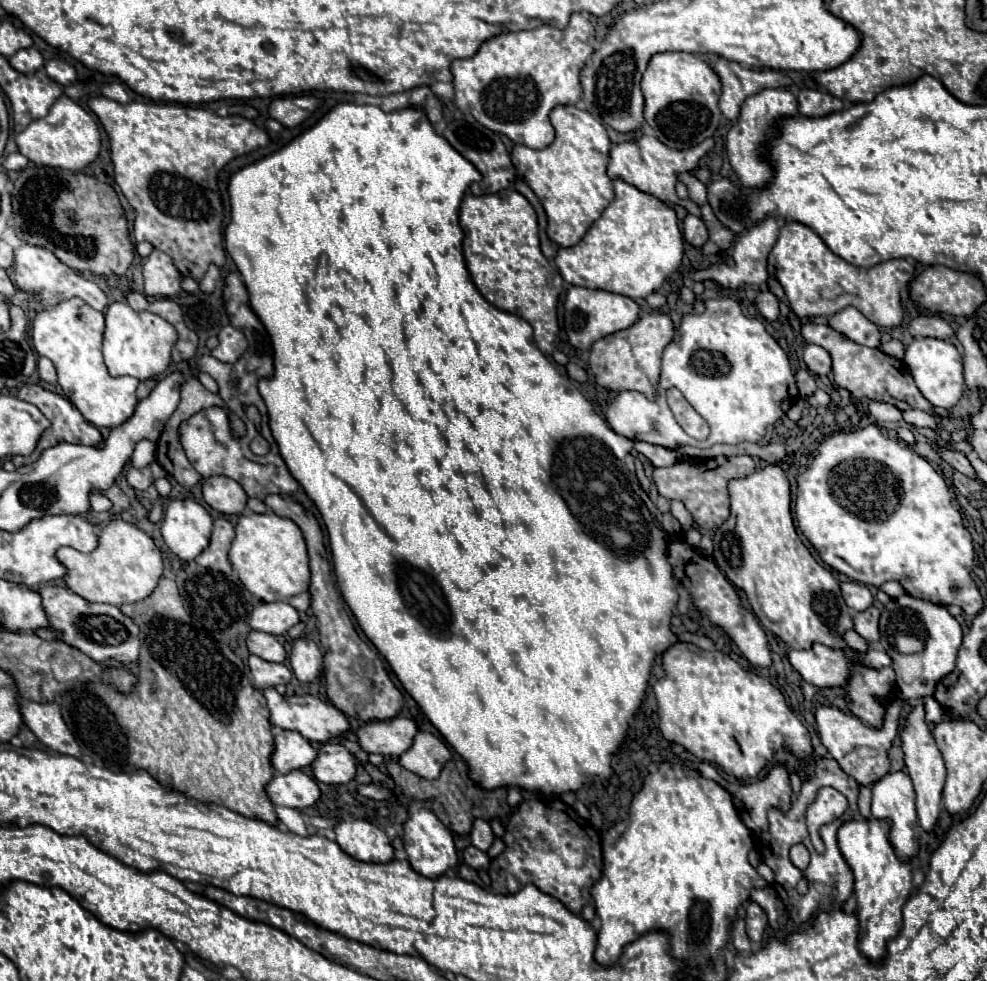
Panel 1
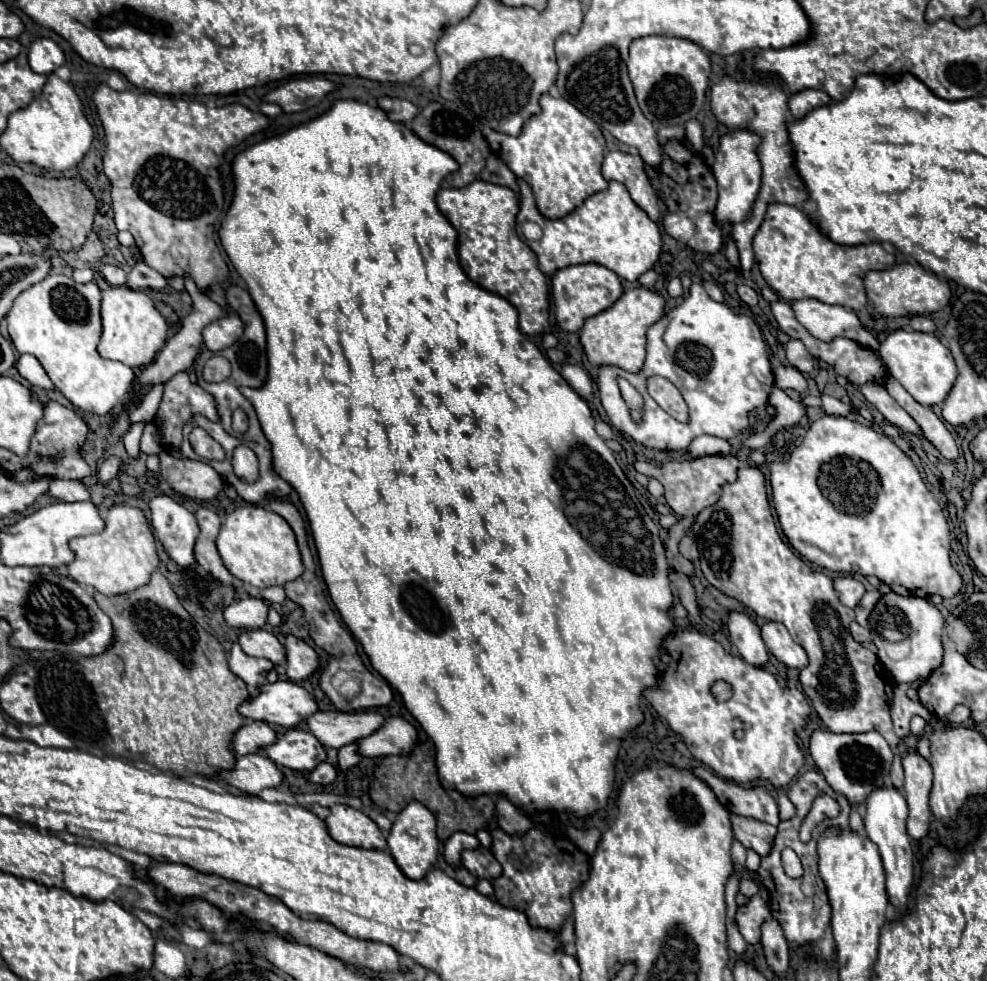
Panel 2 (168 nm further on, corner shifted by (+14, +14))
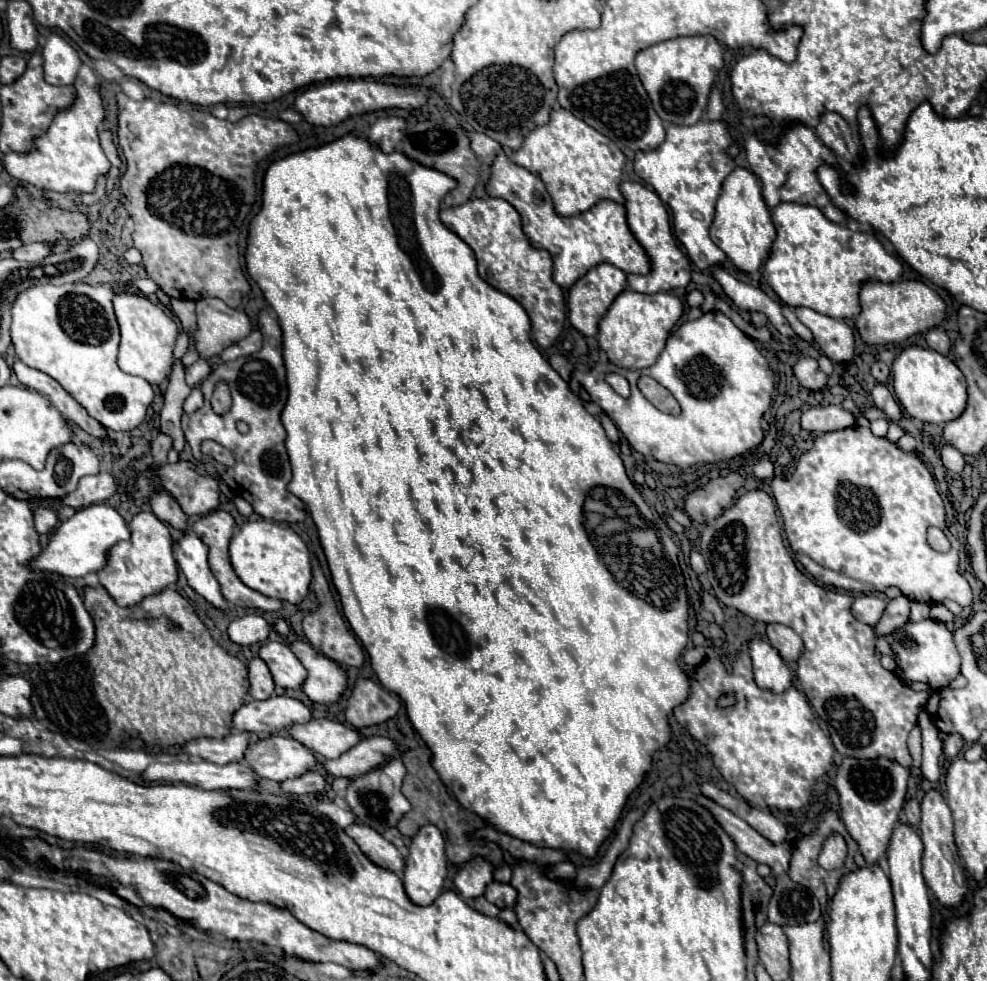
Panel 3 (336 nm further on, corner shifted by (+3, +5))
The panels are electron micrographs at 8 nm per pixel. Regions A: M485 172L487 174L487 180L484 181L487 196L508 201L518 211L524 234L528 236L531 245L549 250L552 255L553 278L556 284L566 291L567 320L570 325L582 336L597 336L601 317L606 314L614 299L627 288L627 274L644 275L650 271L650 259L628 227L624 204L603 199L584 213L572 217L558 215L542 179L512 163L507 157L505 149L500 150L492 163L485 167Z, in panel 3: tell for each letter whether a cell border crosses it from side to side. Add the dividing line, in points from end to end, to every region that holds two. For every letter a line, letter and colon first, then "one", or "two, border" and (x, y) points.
A: two, border (626, 274), (609, 262), (600, 262), (582, 275), (568, 291)

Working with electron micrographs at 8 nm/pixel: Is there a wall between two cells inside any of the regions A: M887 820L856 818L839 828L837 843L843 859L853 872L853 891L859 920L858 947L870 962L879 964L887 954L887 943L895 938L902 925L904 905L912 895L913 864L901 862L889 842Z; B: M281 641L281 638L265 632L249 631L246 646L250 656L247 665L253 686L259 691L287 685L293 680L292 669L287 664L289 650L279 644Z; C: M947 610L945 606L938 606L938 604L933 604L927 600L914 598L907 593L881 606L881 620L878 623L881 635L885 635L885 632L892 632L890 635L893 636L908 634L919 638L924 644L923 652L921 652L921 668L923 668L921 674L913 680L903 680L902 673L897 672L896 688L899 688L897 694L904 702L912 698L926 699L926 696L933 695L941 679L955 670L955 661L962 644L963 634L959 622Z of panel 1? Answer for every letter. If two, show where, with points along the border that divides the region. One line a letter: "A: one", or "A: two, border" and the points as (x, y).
A: one
B: two, border (250, 655), (258, 655), (267, 661), (286, 662)
C: one

